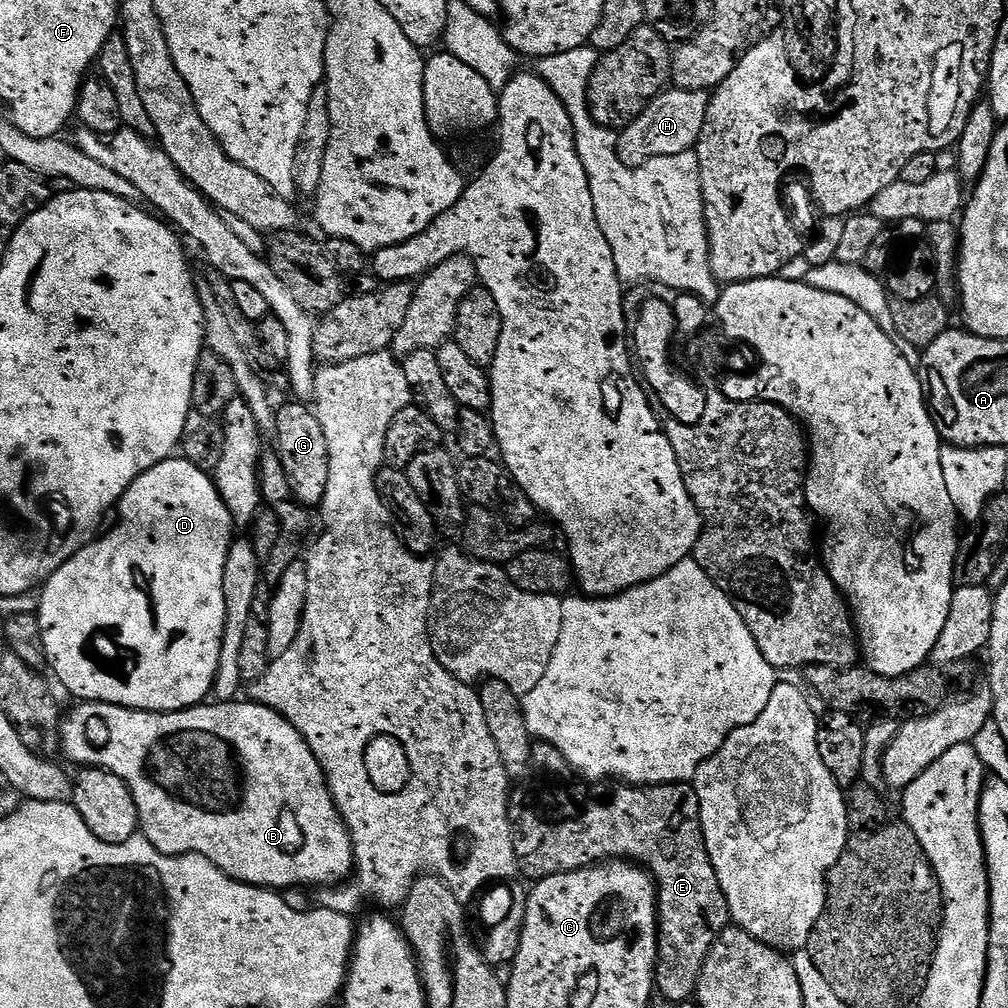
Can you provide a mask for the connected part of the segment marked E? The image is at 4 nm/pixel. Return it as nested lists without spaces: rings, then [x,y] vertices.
[[[537,743],[532,750],[532,762],[534,772],[537,772],[536,781],[528,784],[524,792],[513,791],[508,802],[508,817],[512,823],[512,837],[514,838],[514,854],[516,862],[521,873],[525,872],[529,876],[529,881],[545,880],[554,874],[566,874],[574,870],[590,868],[593,864],[603,864],[614,860],[623,860],[631,862],[644,869],[649,876],[656,882],[656,982],[655,991],[659,999],[667,1000],[669,1005],[676,1006],[683,1000],[688,1000],[697,995],[700,986],[700,975],[704,969],[706,958],[714,946],[714,942],[724,933],[725,928],[729,927],[730,917],[728,914],[728,903],[722,894],[722,886],[718,882],[718,874],[710,862],[710,854],[706,850],[706,838],[702,834],[702,818],[700,817],[700,807],[698,806],[698,794],[691,783],[686,784],[661,784],[659,786],[612,786],[616,788],[604,788],[608,786],[596,786],[593,792],[587,792],[584,788],[576,788],[572,792],[573,808],[568,808],[564,801],[564,792],[559,788],[560,776],[566,772],[567,764],[564,756],[558,749],[545,744]]]

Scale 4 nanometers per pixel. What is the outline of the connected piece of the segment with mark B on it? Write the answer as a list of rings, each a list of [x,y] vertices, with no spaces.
[[[84,702],[79,705],[77,712],[63,717],[60,729],[60,743],[63,755],[68,755],[79,766],[90,768],[104,768],[113,772],[130,790],[134,802],[138,806],[140,815],[139,831],[154,847],[167,856],[201,856],[214,866],[218,866],[240,884],[253,884],[255,888],[316,888],[323,890],[329,886],[340,886],[353,875],[354,861],[352,858],[352,839],[348,828],[336,808],[334,798],[328,789],[322,766],[318,758],[314,758],[314,750],[274,710],[261,704],[251,702],[205,702],[197,704],[195,708],[183,708],[180,712],[137,712],[134,708],[123,708],[117,704],[97,704]]]

